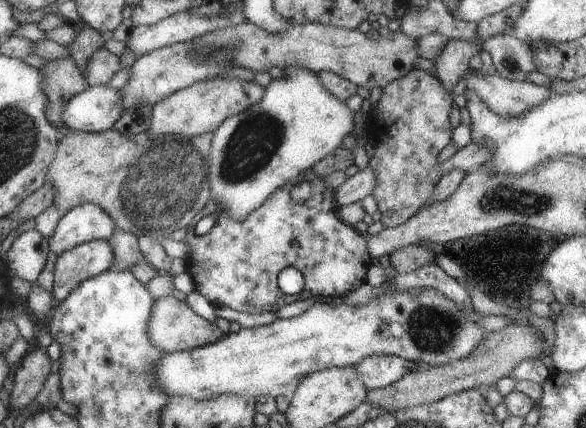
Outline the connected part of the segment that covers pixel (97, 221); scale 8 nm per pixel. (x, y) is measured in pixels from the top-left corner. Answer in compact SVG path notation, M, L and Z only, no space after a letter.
M83 203L59 216L56 229L50 237L50 251L59 256L81 243L100 239L108 241L114 233L114 223L101 206Z

